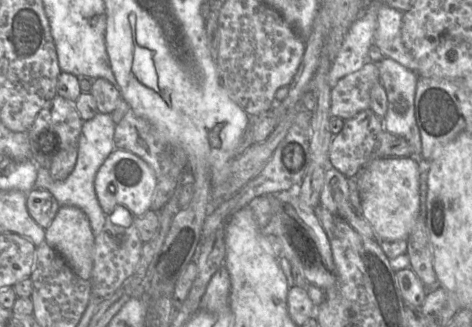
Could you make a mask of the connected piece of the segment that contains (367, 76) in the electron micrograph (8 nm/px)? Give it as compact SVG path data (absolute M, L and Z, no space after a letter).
M368 62L363 68L341 78L331 88L331 118L346 120L363 110L370 109L370 92L374 84L378 81L380 81L380 76L375 62Z

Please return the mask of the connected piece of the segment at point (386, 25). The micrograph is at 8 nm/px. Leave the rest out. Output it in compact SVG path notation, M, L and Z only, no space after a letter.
M380 4L373 46L377 47L385 58L395 60L407 69L416 72L417 62L402 40L401 25L403 13L387 5Z

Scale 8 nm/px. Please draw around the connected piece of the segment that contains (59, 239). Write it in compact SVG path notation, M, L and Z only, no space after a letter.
M60 206L55 218L45 229L45 240L67 262L73 272L84 280L90 280L93 270L95 236L87 215L75 206Z

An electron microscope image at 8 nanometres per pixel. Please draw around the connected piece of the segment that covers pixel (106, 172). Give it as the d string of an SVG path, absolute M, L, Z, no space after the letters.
M115 148L98 169L94 188L105 215L111 215L118 206L123 206L135 217L140 217L151 209L157 182L158 177L143 159L129 151Z

